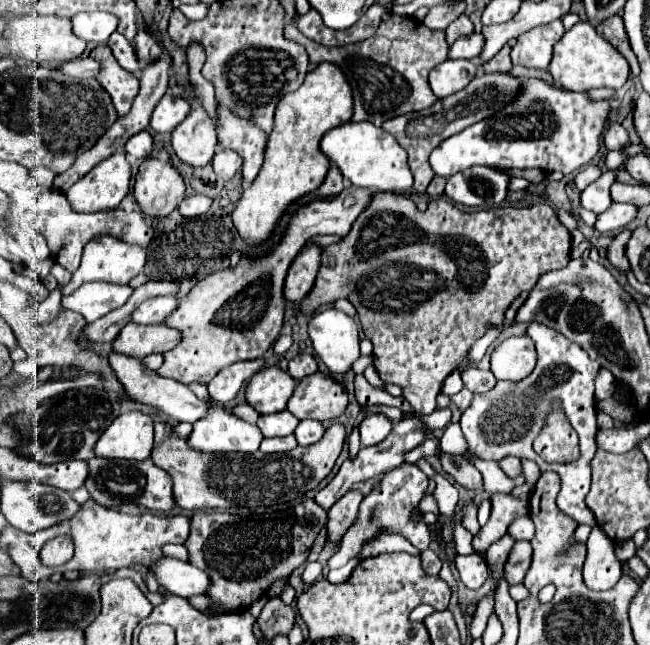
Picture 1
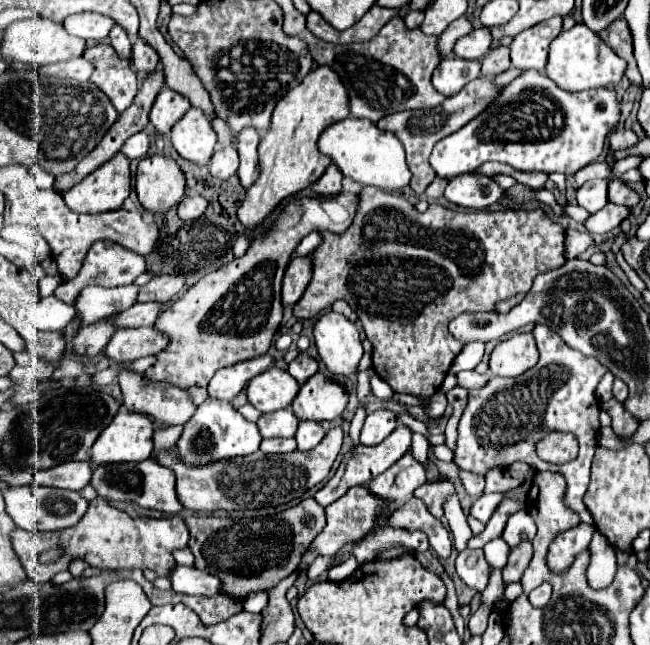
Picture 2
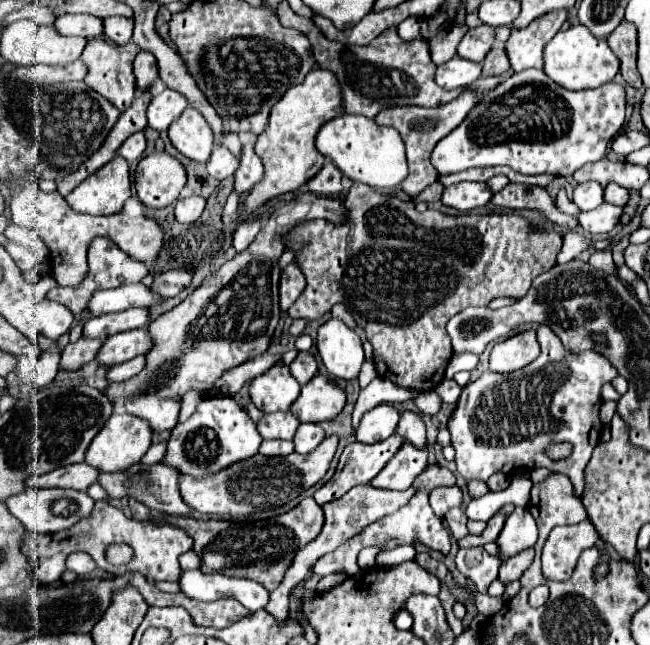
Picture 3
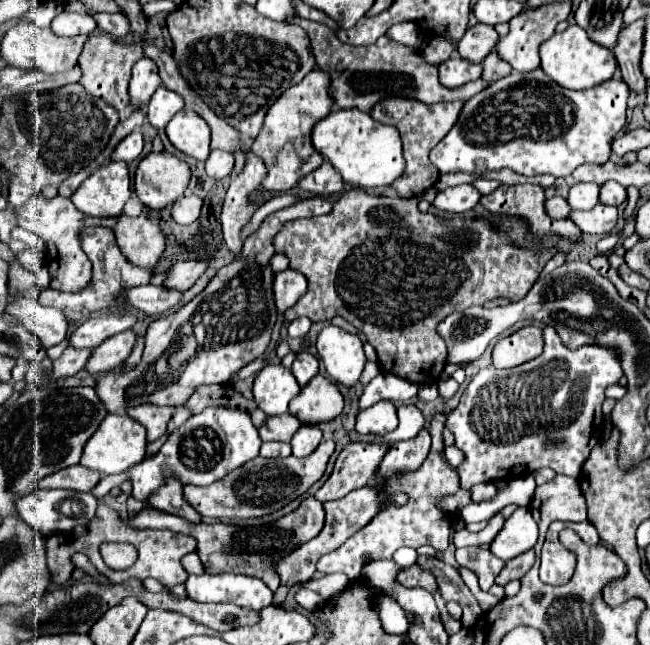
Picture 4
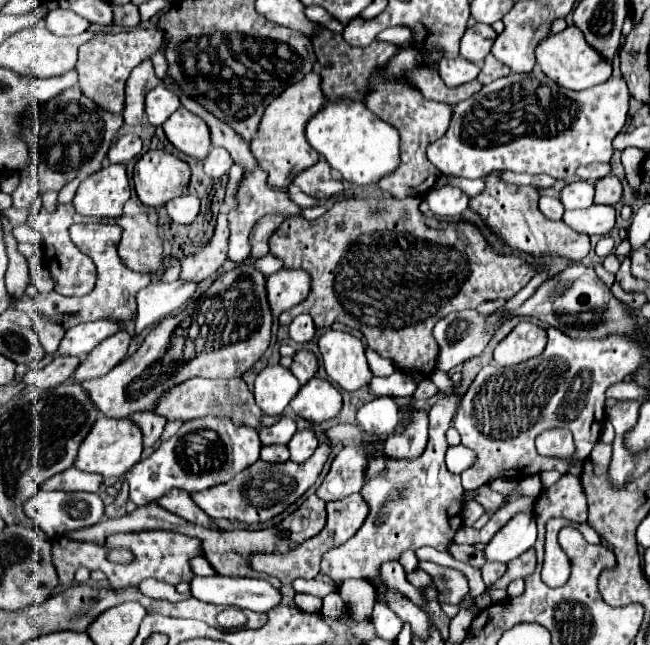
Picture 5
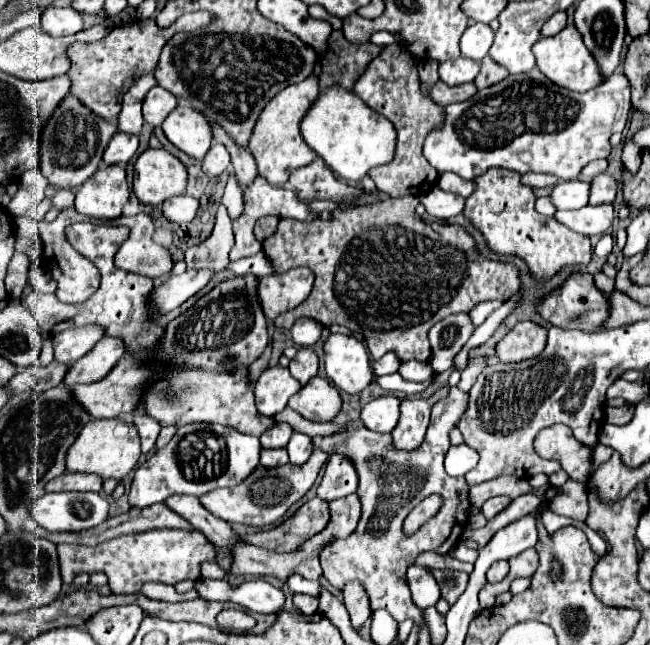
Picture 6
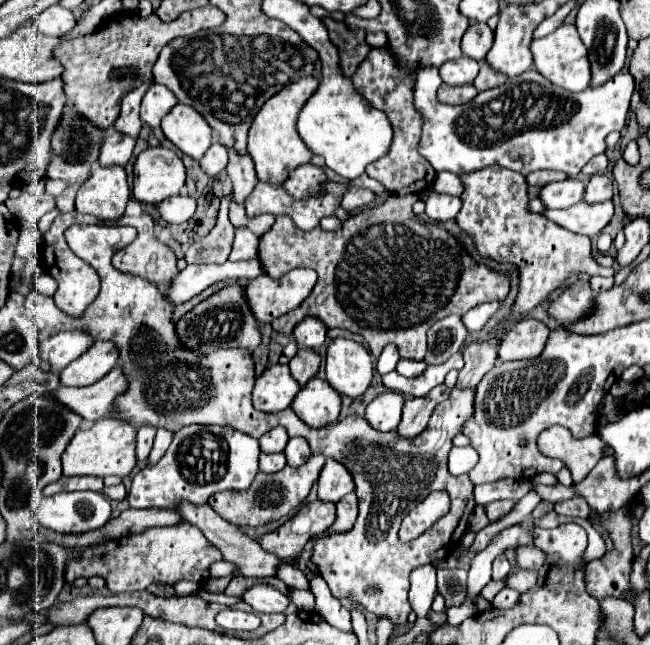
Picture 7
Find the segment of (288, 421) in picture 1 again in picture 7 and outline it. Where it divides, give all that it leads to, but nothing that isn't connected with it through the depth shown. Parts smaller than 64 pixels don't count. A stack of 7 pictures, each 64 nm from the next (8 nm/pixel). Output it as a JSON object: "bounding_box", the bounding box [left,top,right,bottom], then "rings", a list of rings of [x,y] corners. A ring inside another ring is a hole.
{"bounding_box":[260,426,288,452],"rings":[[[276,426],[272,428],[270,432],[266,432],[262,438],[260,438],[260,448],[262,452],[282,452],[288,444],[288,432],[284,426]]]}

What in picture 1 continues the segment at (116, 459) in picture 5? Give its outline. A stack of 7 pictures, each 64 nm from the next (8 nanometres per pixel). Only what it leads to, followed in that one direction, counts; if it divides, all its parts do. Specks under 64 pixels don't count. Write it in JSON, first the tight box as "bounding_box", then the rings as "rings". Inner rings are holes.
{"bounding_box":[96,410,154,460],"rings":[[[140,410],[120,414],[96,442],[96,456],[146,460],[154,444],[152,418]]]}

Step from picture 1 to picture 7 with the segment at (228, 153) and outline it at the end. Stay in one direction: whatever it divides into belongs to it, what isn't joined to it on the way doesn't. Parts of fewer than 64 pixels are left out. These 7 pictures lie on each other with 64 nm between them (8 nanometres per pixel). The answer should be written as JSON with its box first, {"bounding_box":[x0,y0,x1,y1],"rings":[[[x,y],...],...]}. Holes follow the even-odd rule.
{"bounding_box":[200,142,228,176],"rings":[[[214,142],[208,148],[208,152],[204,154],[204,158],[200,160],[200,166],[208,176],[220,174],[228,166],[228,150],[226,150],[226,146],[220,144],[220,142]]]}

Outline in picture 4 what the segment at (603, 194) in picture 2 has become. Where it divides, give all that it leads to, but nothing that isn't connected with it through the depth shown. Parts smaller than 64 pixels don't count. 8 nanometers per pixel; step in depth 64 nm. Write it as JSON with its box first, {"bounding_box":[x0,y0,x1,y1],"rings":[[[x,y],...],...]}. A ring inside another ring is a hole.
{"bounding_box":[568,182,600,210],"rings":[[[578,182],[570,188],[568,194],[568,204],[574,210],[592,210],[598,204],[600,196],[600,186],[594,182]]]}

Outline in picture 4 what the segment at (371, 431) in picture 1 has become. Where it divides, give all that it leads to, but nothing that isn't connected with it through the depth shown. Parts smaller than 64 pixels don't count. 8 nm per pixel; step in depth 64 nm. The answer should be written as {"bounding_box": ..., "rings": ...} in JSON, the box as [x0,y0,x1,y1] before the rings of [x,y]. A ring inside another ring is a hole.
{"bounding_box":[356,400,398,436],"rings":[[[382,400],[374,404],[368,410],[362,410],[356,420],[356,432],[358,434],[374,434],[374,436],[384,436],[392,432],[398,426],[398,416],[396,416],[396,406],[388,400]]]}

